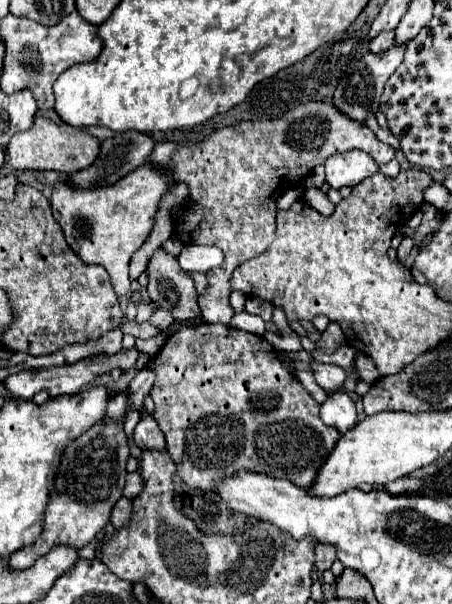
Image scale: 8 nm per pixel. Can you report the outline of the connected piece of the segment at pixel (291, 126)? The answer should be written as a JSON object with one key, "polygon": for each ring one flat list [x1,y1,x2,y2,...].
{"polygon":[[306,102,300,104,288,112,284,112,278,118,272,120,254,120,254,122,240,122,238,126,220,128,200,140,194,146,180,146,168,160,168,168,172,172,172,178,176,182,188,184,188,202,178,208,178,214,174,218,174,234,184,244,204,244,204,246,218,246,224,252,224,262,218,268,212,268,206,272,208,286,204,294,198,294,198,306,202,312,204,322,220,322,230,324,230,318,234,316,234,308,230,306,230,276,234,268,238,268,242,262,260,256,274,240,276,232,276,200,282,192,288,188,296,188,318,164,324,164,328,156,334,152,346,152,346,150,364,150,370,154,376,164,386,164,394,158,394,148,388,144,382,144,374,132,368,126,362,126,348,116,340,114,334,106,326,102]]}

